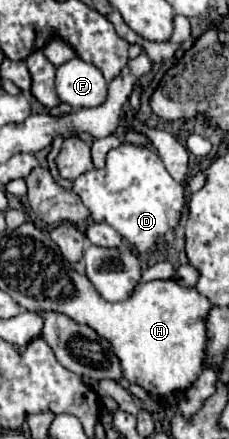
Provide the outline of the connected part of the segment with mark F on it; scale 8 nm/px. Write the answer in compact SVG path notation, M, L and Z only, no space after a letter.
M78 56L56 68L56 92L72 108L94 108L106 100L108 84L102 72Z

